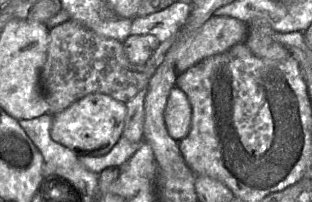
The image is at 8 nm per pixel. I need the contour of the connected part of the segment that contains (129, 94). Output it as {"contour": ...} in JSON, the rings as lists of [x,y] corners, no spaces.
{"contour":[[[73,19],[50,28],[48,34],[47,58],[39,74],[39,87],[52,116],[92,93],[106,94],[126,104],[148,87],[156,70],[150,63],[131,63],[120,41],[99,36]]]}

